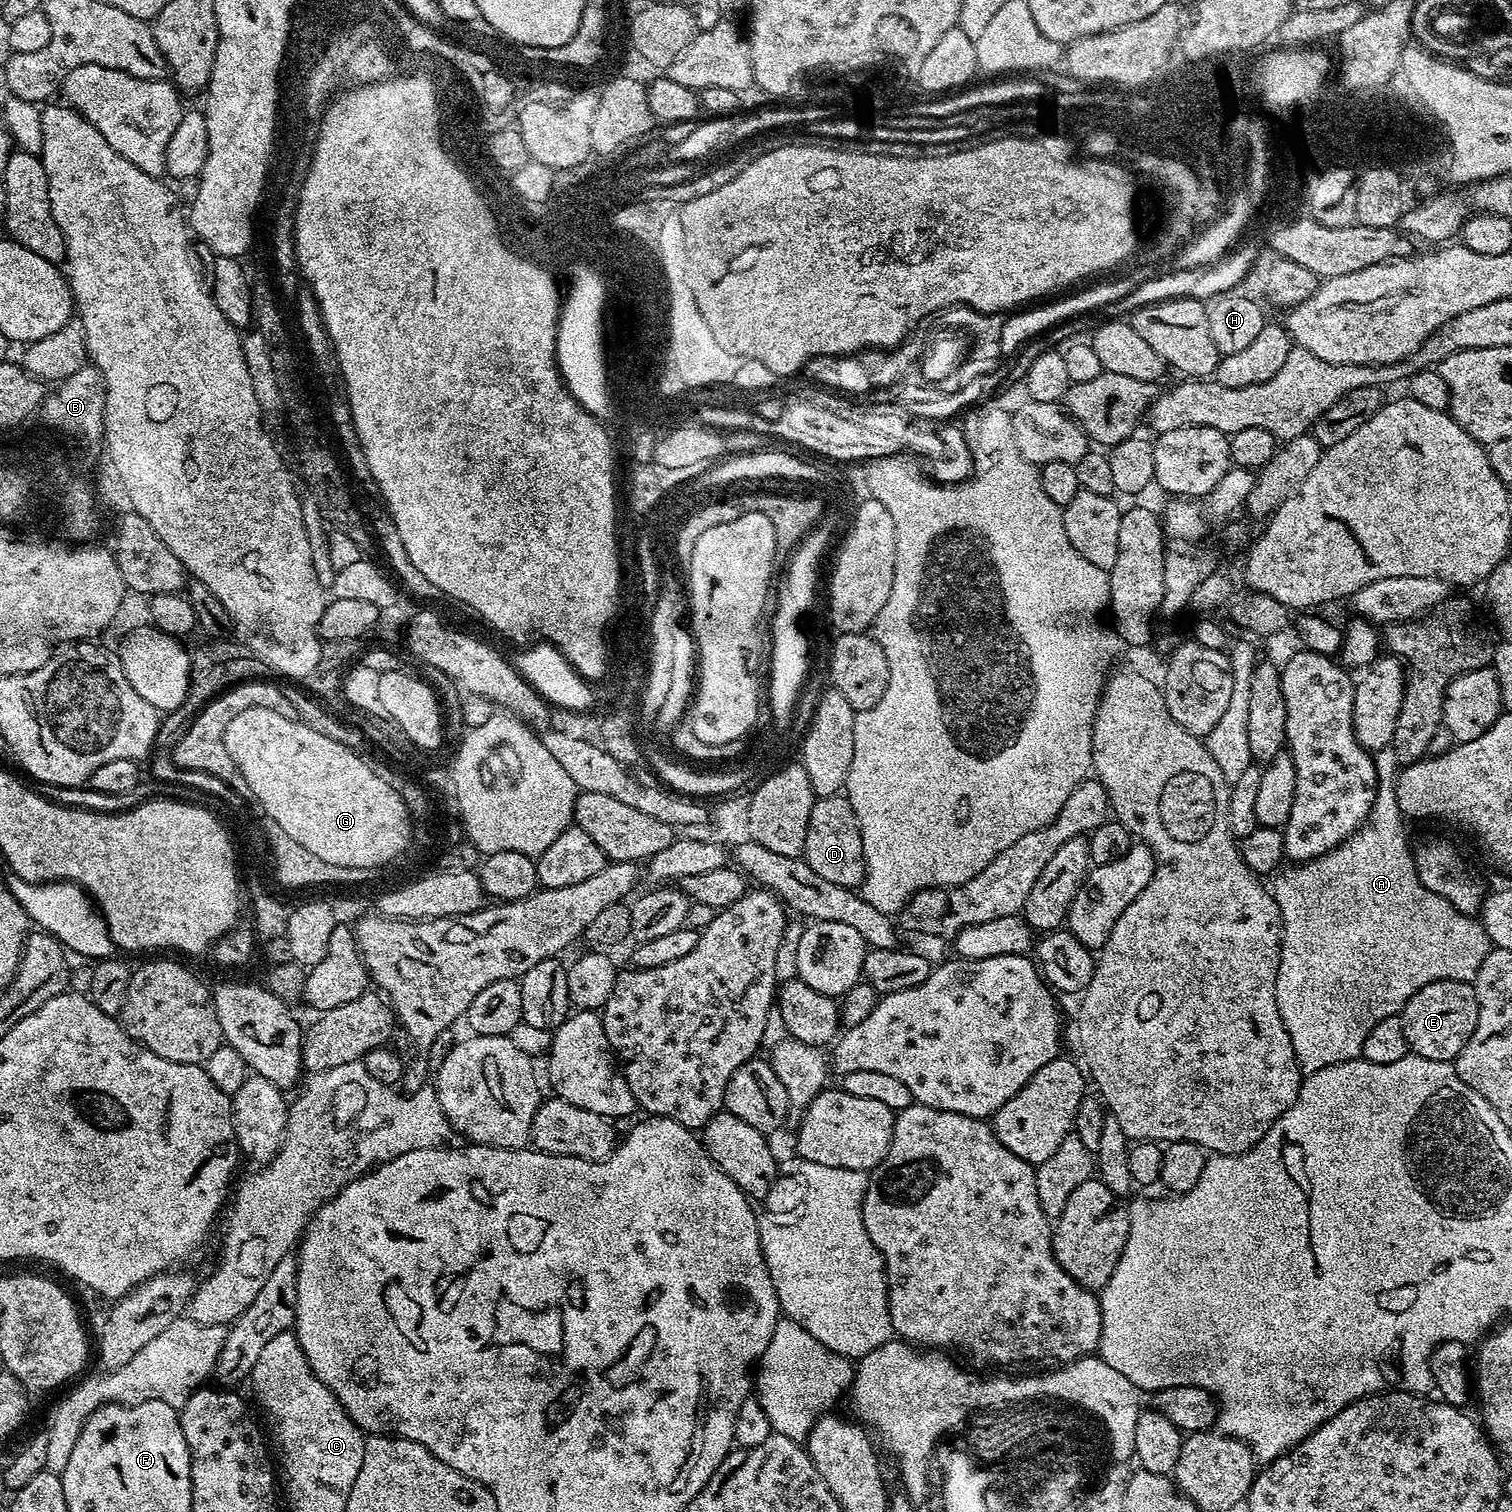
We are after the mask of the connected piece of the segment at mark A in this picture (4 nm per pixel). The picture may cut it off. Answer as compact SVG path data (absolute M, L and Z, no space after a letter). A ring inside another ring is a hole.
M1394 750L1375 753L1376 801L1370 819L1334 850L1297 863L1289 872L1277 871L1270 880L1284 931L1276 979L1278 1014L1282 1014L1304 1074L1357 1059L1364 1051L1366 1034L1382 1018L1399 1016L1422 986L1439 980L1475 981L1478 966L1494 947L1476 916L1462 914L1446 898L1422 886L1414 848L1411 843L1408 845L1408 832L1404 829L1406 817L1398 806L1396 777L1402 765L1392 764L1393 753Z

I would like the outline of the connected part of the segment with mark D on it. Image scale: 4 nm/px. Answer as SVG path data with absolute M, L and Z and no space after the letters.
M847 795L822 796L812 805L803 860L819 877L826 878L837 886L856 890L864 883L868 868L864 865L862 834L858 818L854 814L854 806L850 806Z

